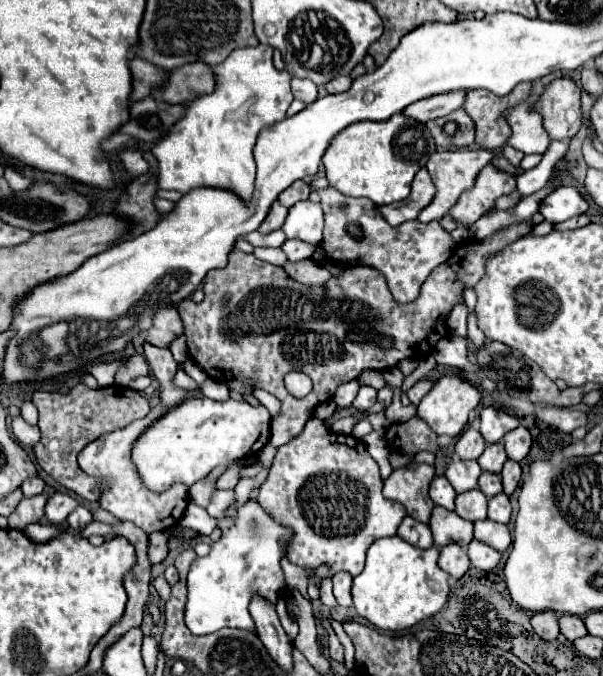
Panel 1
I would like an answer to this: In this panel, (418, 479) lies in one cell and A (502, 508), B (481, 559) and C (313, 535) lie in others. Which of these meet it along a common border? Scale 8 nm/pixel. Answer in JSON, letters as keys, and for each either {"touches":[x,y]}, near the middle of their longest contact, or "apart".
{"A":"apart","B":"apart","C":{"touches":[393,500]}}

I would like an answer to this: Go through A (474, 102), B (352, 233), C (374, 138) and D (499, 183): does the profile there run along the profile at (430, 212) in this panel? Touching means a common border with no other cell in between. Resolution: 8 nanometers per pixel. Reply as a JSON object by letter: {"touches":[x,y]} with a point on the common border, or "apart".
{"A":{"touches":[484,148]},"B":{"touches":[427,222]},"C":{"touches":[430,156]},"D":{"touches":[470,187]}}

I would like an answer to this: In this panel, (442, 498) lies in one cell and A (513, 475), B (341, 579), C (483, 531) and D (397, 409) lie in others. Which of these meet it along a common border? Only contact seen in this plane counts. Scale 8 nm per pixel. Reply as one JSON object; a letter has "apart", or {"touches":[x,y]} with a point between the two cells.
{"A":"apart","B":"apart","C":"apart","D":"apart"}

